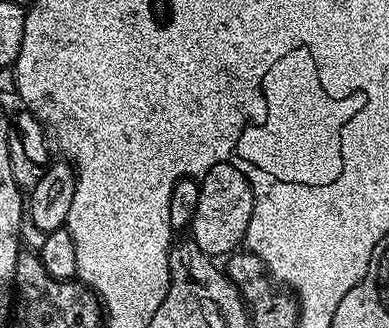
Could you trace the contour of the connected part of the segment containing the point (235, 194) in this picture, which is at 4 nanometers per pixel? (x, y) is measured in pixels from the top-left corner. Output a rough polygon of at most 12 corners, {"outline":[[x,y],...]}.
{"outline":[[232,163],[199,183],[191,242],[227,257],[244,243],[252,186]]}

